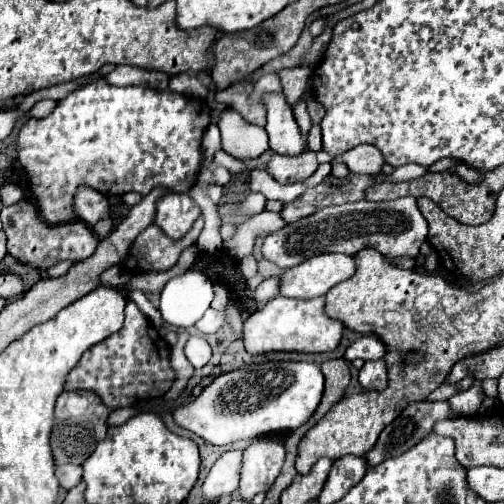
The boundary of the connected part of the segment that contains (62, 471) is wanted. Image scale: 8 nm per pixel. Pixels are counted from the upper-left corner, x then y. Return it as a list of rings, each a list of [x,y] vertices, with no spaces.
[[[74,464],[60,466],[56,468],[56,478],[64,490],[70,490],[82,480],[82,466],[74,466]]]

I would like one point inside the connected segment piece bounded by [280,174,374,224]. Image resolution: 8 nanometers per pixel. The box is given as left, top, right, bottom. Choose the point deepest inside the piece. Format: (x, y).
(332, 191)

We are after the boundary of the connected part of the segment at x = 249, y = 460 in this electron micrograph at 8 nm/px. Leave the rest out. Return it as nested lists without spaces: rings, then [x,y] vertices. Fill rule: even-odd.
[[[262,438],[252,442],[244,452],[242,478],[240,478],[240,494],[246,502],[258,492],[266,492],[274,480],[278,478],[284,464],[284,446],[282,442]]]

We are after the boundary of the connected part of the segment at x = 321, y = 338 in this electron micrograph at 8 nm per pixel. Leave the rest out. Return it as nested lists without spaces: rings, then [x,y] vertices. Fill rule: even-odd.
[[[276,296],[244,322],[242,340],[246,352],[254,356],[266,352],[332,352],[340,344],[342,330],[342,322],[324,314],[324,298],[292,300],[286,296]]]

